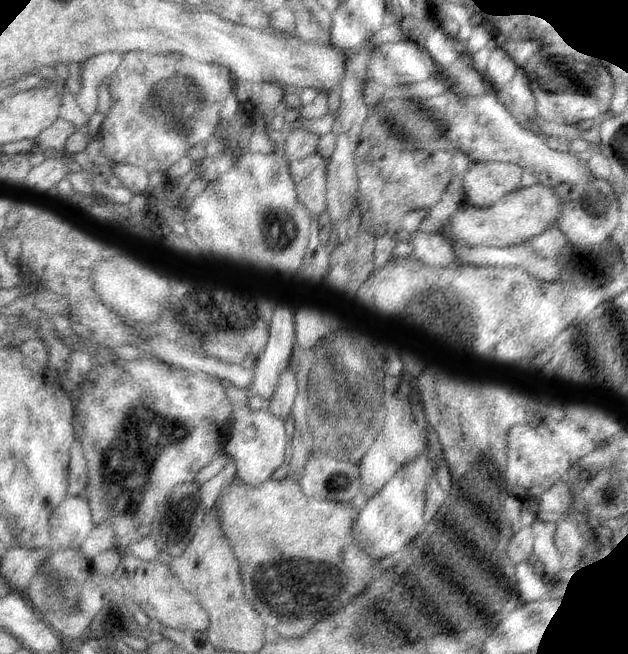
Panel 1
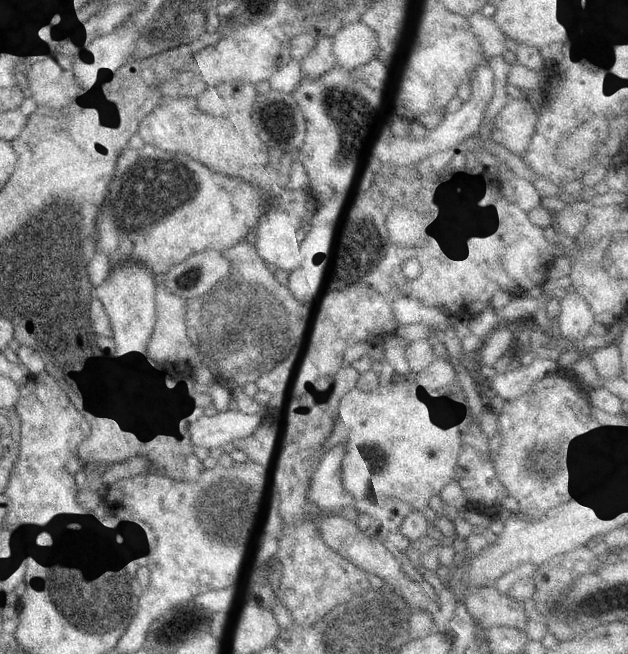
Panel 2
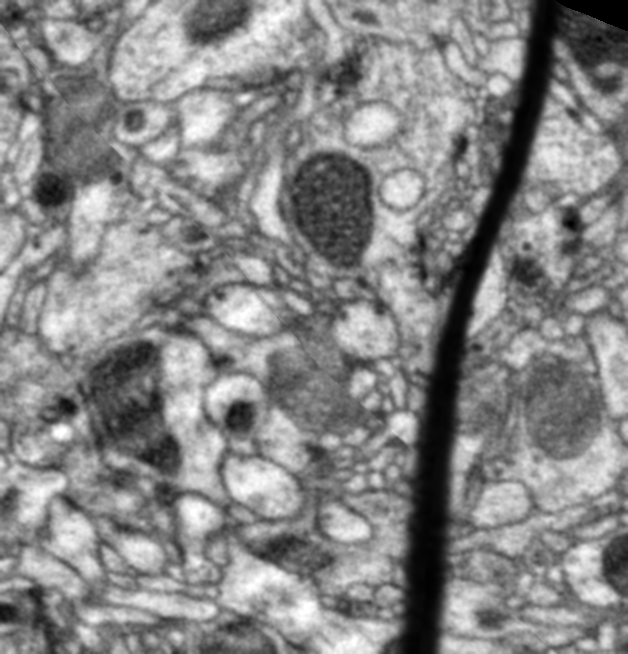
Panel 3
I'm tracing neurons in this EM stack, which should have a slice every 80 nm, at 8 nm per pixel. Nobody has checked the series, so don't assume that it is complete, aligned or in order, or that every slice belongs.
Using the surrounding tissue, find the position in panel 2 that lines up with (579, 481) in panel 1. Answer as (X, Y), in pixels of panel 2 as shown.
(0, 426)

